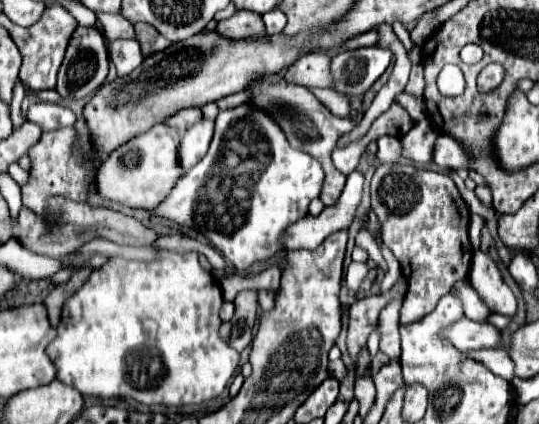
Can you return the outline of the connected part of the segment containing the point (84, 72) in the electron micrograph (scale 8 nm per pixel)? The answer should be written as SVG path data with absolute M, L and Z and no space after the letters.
M79 25L75 29L75 33L71 35L63 65L57 75L55 89L63 99L83 99L83 97L95 93L103 85L103 81L107 79L107 71L109 71L109 53L105 47L103 33L97 27Z

